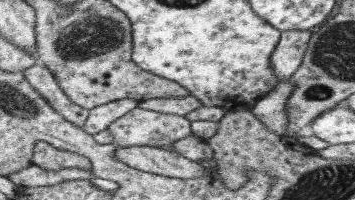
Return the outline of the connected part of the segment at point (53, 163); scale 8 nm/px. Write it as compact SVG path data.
M39 141L31 149L31 160L35 166L45 170L60 170L75 168L83 171L92 171L90 161L87 158L71 153L53 149L53 146Z

